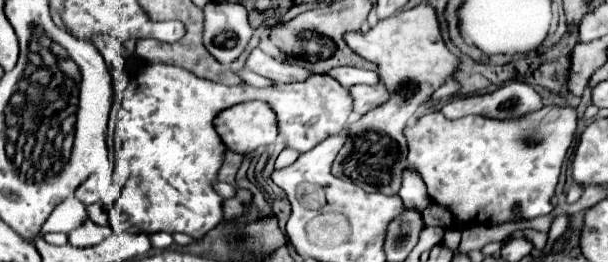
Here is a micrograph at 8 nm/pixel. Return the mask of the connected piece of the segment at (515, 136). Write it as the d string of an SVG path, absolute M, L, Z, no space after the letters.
M543 107L521 119L495 121L489 117L469 115L463 119L449 121L443 113L423 115L413 127L405 129L409 141L409 165L415 167L435 203L447 205L455 217L455 227L463 229L465 223L487 223L497 225L503 221L513 221L511 207L519 205L525 219L549 215L553 211L551 197L559 179L563 157L573 141L577 127L577 115L573 107Z

